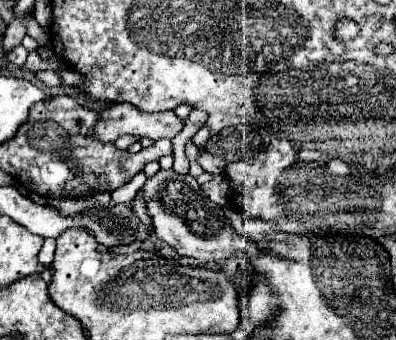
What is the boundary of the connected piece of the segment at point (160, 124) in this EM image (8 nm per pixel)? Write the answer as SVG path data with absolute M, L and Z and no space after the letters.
M112 104L94 124L94 138L100 142L116 142L124 134L146 136L152 140L174 138L182 126L184 122L172 110L144 114L130 104Z

